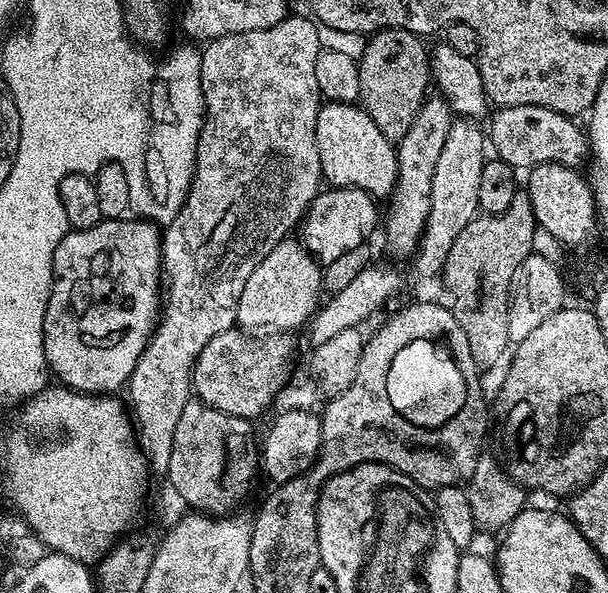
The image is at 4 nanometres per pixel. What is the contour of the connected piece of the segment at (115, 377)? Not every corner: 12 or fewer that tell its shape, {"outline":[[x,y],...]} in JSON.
{"outline":[[70,229],[42,342],[78,393],[117,394],[160,316],[160,229]]}

